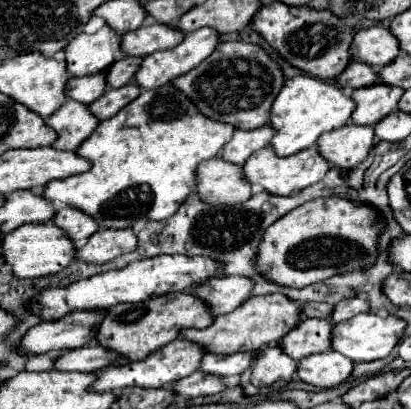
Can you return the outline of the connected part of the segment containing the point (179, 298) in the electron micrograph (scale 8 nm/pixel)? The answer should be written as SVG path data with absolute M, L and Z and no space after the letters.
M168 293L156 299L148 299L142 303L122 303L112 309L108 309L106 319L100 325L98 343L102 343L106 349L112 349L124 357L130 357L132 361L146 359L156 349L168 345L170 341L180 337L182 329L204 329L212 325L214 315L210 313L208 319L208 305L198 299L192 293Z

